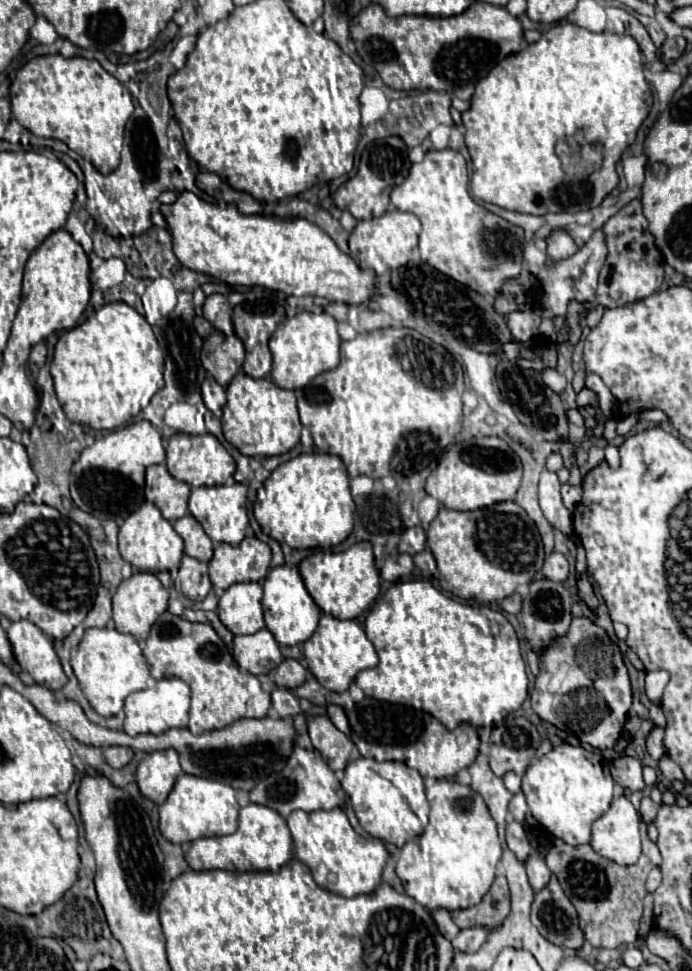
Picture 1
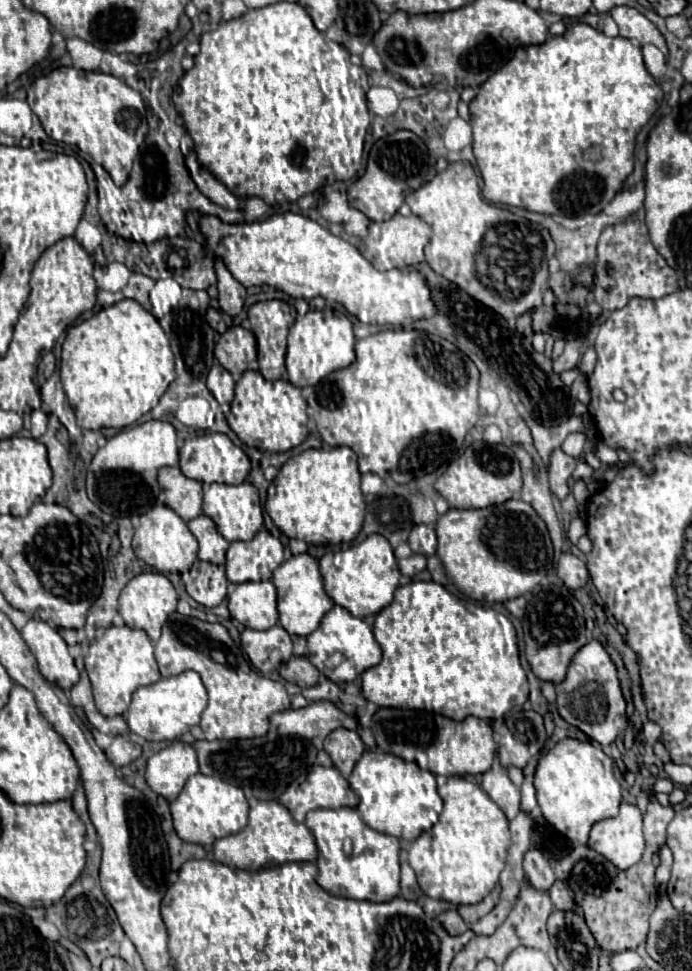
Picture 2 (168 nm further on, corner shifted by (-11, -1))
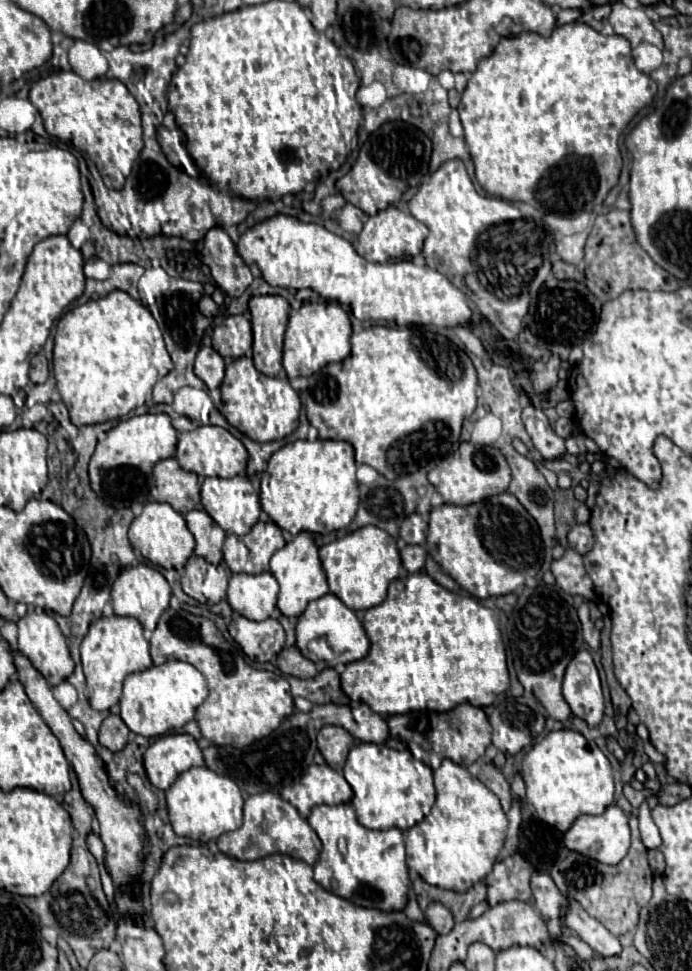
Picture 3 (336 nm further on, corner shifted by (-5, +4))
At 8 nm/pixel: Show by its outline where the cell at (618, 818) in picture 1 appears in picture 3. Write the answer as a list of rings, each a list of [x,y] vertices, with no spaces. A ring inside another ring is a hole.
[[[609,806],[603,814],[599,816],[579,816],[573,826],[563,834],[563,842],[571,852],[577,854],[585,854],[587,858],[593,858],[601,864],[619,864],[631,844],[631,836],[629,836],[629,824],[627,824],[627,814],[619,808],[619,806]]]

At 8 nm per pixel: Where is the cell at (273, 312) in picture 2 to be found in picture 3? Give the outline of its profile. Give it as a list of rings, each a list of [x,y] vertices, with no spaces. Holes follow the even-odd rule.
[[[253,296],[249,300],[253,324],[253,362],[267,376],[277,376],[282,366],[283,342],[290,305],[283,296]]]

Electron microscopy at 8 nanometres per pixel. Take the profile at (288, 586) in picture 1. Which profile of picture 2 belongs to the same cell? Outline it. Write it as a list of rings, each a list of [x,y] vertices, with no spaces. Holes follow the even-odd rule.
[[[307,553],[295,555],[289,561],[285,561],[283,565],[279,565],[275,569],[275,575],[271,581],[277,587],[279,623],[289,635],[299,635],[299,637],[311,635],[321,625],[327,611],[331,611],[331,607],[333,607],[333,601],[329,599],[329,595],[323,589],[319,563]]]

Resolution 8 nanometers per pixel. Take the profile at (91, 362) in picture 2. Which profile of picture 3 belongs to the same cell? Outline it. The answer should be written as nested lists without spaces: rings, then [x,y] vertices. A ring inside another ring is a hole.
[[[123,290],[91,300],[61,316],[55,330],[53,374],[75,426],[101,424],[143,406],[157,382],[173,368],[151,312]]]

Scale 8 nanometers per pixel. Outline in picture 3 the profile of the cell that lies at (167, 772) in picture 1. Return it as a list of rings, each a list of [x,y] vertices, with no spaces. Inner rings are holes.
[[[191,734],[161,736],[145,752],[147,776],[159,790],[167,790],[181,772],[203,764],[201,748]]]

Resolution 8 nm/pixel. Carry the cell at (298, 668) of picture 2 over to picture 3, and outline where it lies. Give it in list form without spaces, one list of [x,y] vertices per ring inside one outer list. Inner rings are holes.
[[[295,646],[281,650],[281,654],[277,656],[277,668],[283,674],[297,676],[297,678],[313,678],[317,674],[315,662],[307,660]]]

